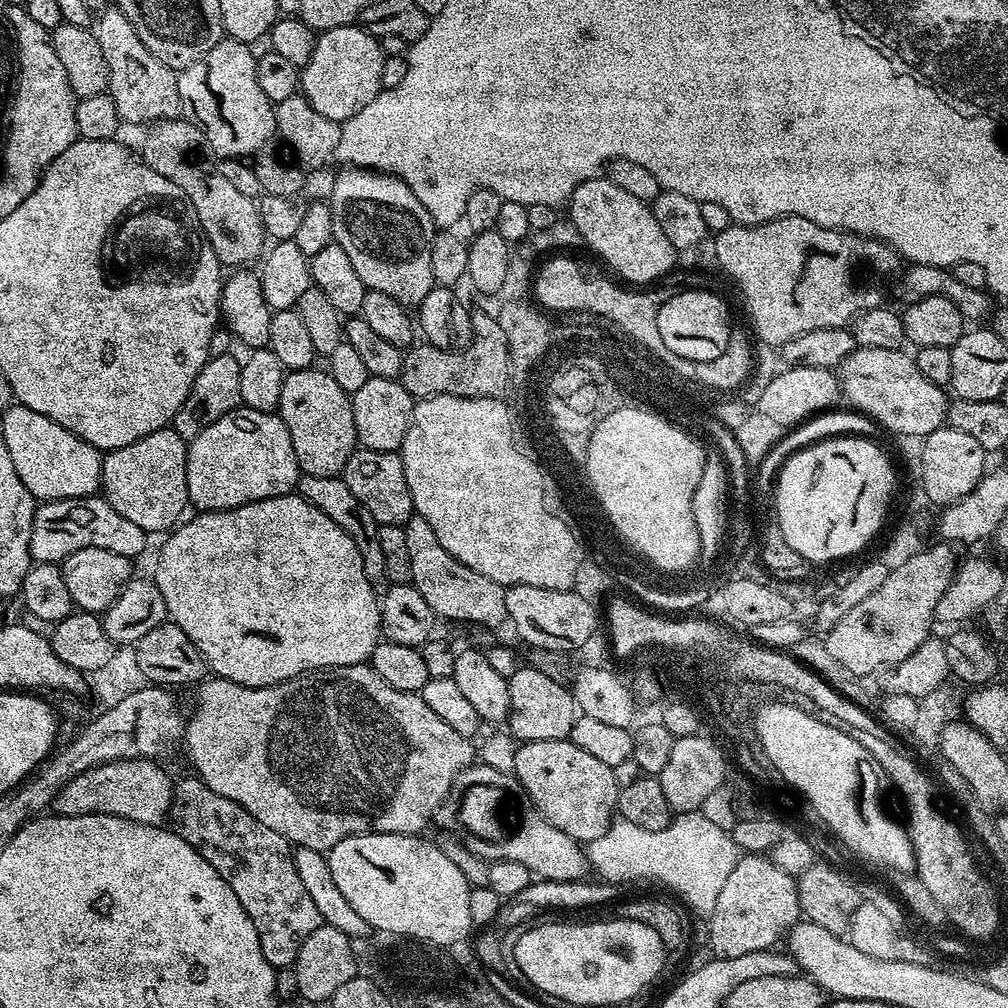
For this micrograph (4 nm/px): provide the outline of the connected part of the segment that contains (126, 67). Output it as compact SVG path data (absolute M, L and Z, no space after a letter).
M109 6L94 20L98 46L102 46L102 58L108 67L108 92L118 106L118 114L125 124L147 124L157 120L171 120L181 115L178 94L177 69L166 66L146 50L146 42L138 38L130 18L122 10Z

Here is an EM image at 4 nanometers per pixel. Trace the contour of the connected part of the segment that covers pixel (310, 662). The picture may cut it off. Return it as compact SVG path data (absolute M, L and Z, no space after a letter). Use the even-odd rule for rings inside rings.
M299 494L275 496L269 500L244 504L241 508L229 508L227 512L200 512L193 520L187 520L167 533L168 541L161 546L160 557L156 560L154 579L166 602L171 623L186 630L186 638L198 646L209 669L219 679L251 688L265 688L271 684L280 684L283 680L293 680L305 672L363 664L371 657L374 646L382 639L378 592L372 589L375 588L373 581L368 579L362 566L362 554L354 538L350 538L350 534L346 534L338 522L330 522L330 518L326 518L326 514L322 514L322 510L318 510L310 501Z

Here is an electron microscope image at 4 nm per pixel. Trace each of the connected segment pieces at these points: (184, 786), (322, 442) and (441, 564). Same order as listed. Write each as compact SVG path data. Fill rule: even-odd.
M195 774L173 783L167 819L172 831L190 842L190 846L218 870L230 890L234 890L238 902L242 902L242 910L250 914L250 922L254 922L258 930L263 957L277 970L291 967L302 942L320 928L322 921L318 906L314 906L306 886L302 886L302 878L298 878L290 841L282 838L278 830L270 830L270 826L258 822L258 818L238 806L238 802L210 790Z
M313 366L288 372L282 382L282 398L278 409L280 421L290 430L294 442L294 458L298 458L301 473L306 476L340 476L350 454L355 452L356 427L349 393L334 382L323 367Z
M412 515L407 524L403 525L403 530L406 534L406 551L410 554L410 582L416 587L418 594L426 598L437 617L469 619L470 622L482 623L490 629L495 629L496 624L505 623L508 611L504 601L504 588L501 585L454 559L438 542L426 518Z

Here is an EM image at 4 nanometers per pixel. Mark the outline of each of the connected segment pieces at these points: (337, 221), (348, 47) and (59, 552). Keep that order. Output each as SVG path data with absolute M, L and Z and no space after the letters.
M351 167L333 182L330 207L335 243L350 254L365 289L390 294L405 306L419 306L436 284L434 270L430 270L430 250L438 229L414 190L387 172Z
M347 24L332 28L329 32L319 33L310 58L302 66L300 74L302 94L310 102L310 106L314 106L314 110L318 110L318 114L323 114L326 118L341 122L354 118L354 114L358 114L358 110L362 110L362 106L369 104L384 88L382 82L384 57L384 51L380 49L380 40L363 26Z
M94 495L82 496L79 500L49 500L41 503L32 523L28 549L35 563L60 564L70 554L87 548L114 550L114 554L136 558L144 548L144 540L146 534L142 529L122 518L122 514L118 514L118 510L114 510L107 500Z

